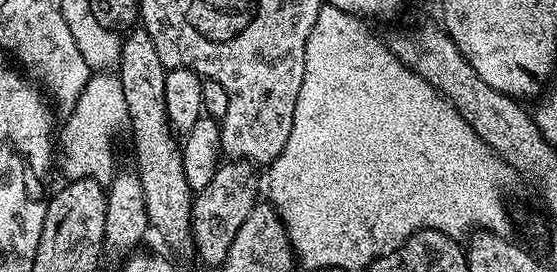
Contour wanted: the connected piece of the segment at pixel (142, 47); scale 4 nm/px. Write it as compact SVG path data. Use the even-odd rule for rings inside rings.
M135 28L122 39L119 47L117 75L124 88L131 142L135 145L134 169L139 175L144 193L145 212L150 229L163 237L163 242L179 254L192 253L191 203L193 191L185 176L181 142L173 133L165 112L165 76L167 70L153 48L149 32Z

